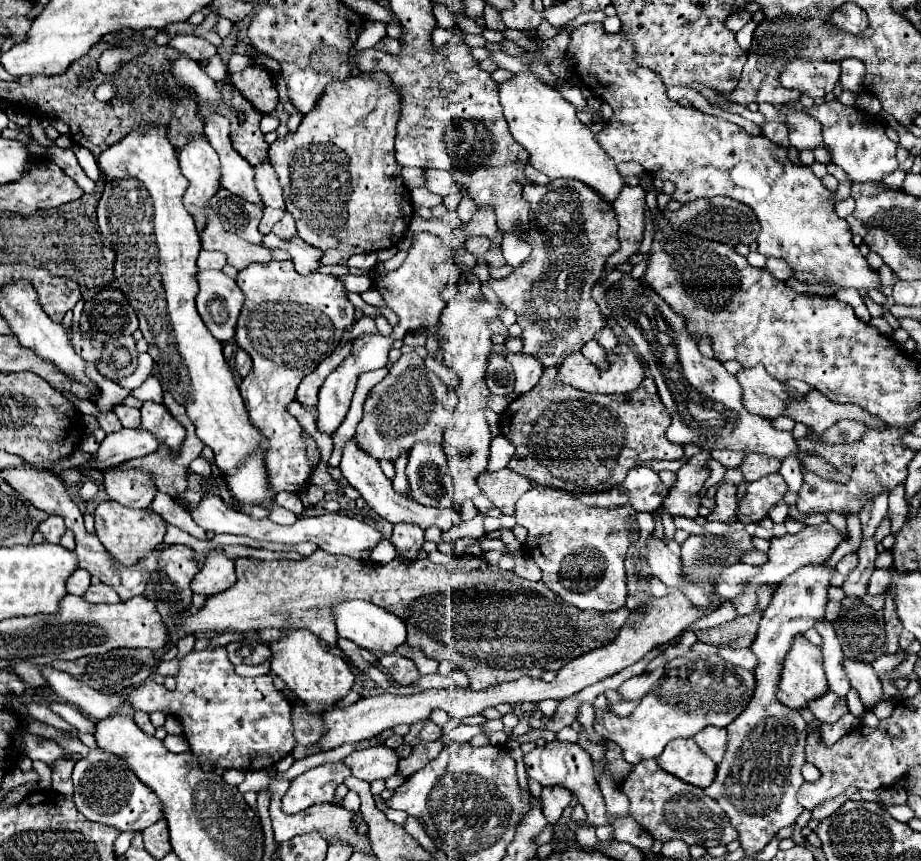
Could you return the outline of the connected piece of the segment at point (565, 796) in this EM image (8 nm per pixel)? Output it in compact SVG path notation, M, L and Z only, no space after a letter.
M561 786L543 788L543 792L541 792L543 816L547 818L549 824L557 824L557 820L561 818L561 812L571 804L571 798L573 796L567 788L561 788Z

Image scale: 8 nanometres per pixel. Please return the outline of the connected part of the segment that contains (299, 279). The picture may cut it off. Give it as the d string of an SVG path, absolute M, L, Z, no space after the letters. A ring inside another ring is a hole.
M271 262L271 264L251 264L245 270L237 274L237 284L245 294L245 304L237 322L237 344L253 358L253 368L243 378L241 384L241 396L245 400L245 406L251 416L251 424L261 430L261 434L267 438L267 450L265 450L265 466L267 466L267 478L269 488L273 494L279 492L293 492L299 494L309 480L311 464L305 456L305 444L301 438L301 424L287 412L287 404L295 400L295 390L299 382L319 366L339 344L343 332L353 324L355 308L347 298L347 290L343 282L337 276L327 274L309 274L301 276L295 272L293 262Z

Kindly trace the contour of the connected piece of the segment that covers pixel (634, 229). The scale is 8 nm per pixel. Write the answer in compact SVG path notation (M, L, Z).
M625 186L617 198L617 238L621 242L619 250L609 256L603 274L609 274L615 266L629 262L643 240L643 210L645 210L645 190L641 186Z

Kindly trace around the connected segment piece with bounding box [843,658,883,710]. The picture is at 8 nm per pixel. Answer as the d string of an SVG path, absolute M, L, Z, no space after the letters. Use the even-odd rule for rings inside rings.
M843 658L843 666L847 672L847 678L851 680L851 686L857 688L865 710L873 710L873 706L879 704L883 696L881 680L877 678L875 670L867 662L855 662L849 658Z

